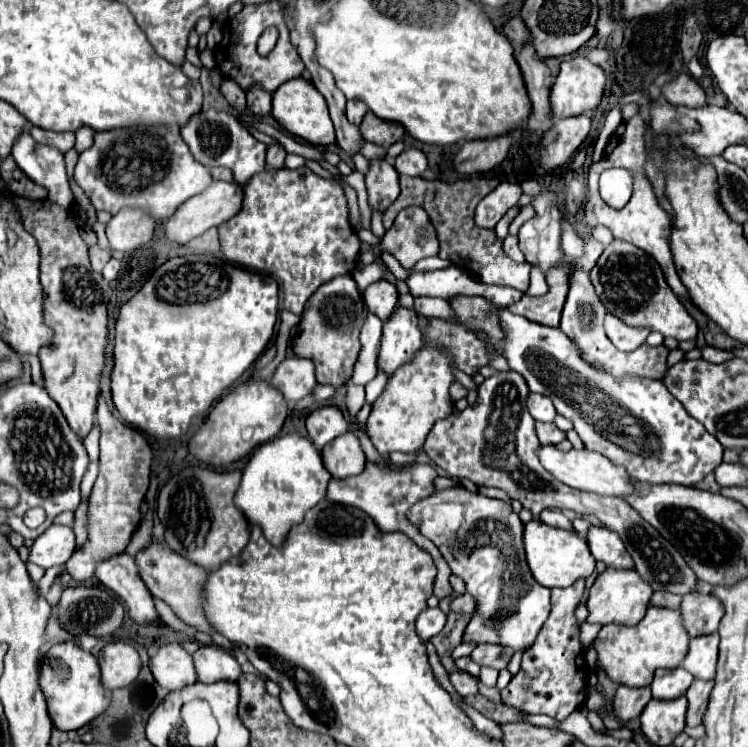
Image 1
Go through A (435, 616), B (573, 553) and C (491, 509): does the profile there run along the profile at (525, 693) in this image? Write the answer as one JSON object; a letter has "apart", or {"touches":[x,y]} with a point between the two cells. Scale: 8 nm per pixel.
{"A":"apart","B":{"touches":[568,585]},"C":{"touches":[544,622]}}

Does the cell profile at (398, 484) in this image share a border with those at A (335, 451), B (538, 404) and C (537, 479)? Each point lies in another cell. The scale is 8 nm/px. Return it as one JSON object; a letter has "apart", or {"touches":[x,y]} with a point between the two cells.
{"A":{"touches":[350,476]},"B":"apart","C":{"touches":[434,465]}}

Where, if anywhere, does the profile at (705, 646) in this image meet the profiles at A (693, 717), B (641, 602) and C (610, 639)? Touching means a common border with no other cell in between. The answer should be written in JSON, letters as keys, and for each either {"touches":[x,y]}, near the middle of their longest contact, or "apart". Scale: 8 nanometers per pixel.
{"A":{"touches":[703,679]},"B":"apart","C":{"touches":[687,653]}}

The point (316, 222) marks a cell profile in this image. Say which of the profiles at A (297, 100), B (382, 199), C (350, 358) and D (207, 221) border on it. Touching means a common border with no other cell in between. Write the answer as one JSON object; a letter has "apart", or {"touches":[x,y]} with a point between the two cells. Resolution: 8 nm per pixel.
{"A":"apart","B":"apart","C":{"touches":[321,285]},"D":{"touches":[237,211]}}

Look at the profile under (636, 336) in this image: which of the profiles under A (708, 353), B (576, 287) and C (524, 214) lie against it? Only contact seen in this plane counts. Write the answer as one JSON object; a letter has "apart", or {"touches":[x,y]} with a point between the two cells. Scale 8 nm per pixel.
{"A":"apart","B":{"touches":[612,342]},"C":"apart"}

